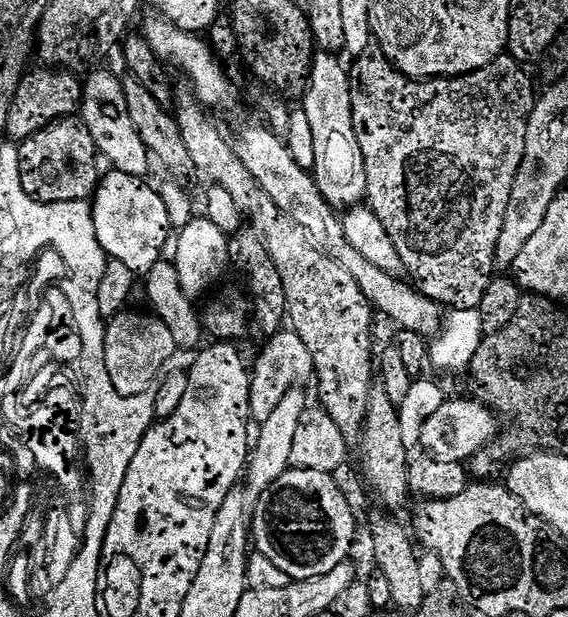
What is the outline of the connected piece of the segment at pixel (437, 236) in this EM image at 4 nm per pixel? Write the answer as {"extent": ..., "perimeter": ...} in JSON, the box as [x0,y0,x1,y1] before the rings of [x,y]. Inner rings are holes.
{"extent":[351,47,537,310],"perimeter":[[[370,47],[362,55],[355,57],[351,64],[352,118],[354,119],[354,135],[358,139],[358,147],[362,151],[362,159],[366,167],[367,208],[371,209],[374,215],[378,215],[382,227],[386,227],[386,235],[390,235],[402,259],[407,276],[414,282],[417,293],[449,310],[479,309],[482,295],[486,295],[486,287],[492,282],[496,269],[498,235],[502,235],[502,219],[506,219],[506,207],[510,203],[514,175],[526,151],[526,127],[532,109],[536,105],[537,94],[532,93],[532,81],[524,70],[527,68],[521,62],[515,61],[512,56],[501,55],[495,57],[486,67],[473,73],[466,73],[463,77],[438,77],[435,78],[434,83],[429,83],[427,80],[413,79],[401,73],[396,66],[387,61],[384,52],[379,47]]]}

